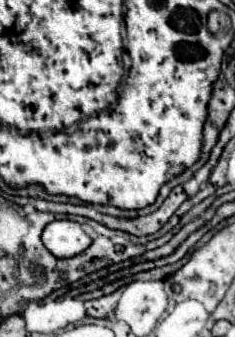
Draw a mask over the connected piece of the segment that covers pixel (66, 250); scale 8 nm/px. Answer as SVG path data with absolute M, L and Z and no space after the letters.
M58 219L58 221L48 223L44 227L42 241L46 249L60 259L74 257L92 243L92 239L84 233L82 225L68 219Z

